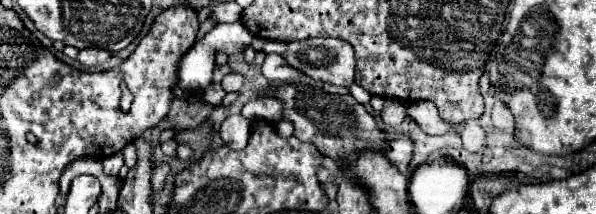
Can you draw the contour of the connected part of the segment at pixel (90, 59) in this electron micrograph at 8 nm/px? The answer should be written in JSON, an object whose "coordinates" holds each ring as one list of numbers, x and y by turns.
{"coordinates":[[84,48,78,52,78,62,82,66,96,66,96,64,102,64,106,60,110,60,112,54,108,54,106,50,96,50,96,48]]}

